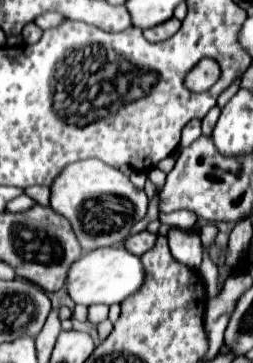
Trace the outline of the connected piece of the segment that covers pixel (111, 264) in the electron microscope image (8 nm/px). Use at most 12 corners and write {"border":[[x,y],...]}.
{"border":[[95,249],[67,273],[85,307],[121,303],[145,283],[127,249]]}

